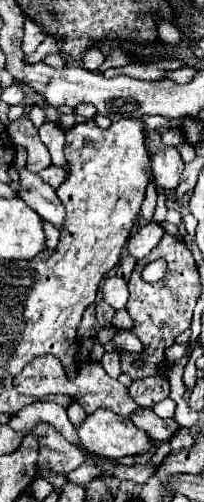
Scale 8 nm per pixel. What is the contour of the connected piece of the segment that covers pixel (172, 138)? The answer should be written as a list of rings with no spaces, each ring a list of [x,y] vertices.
[[[171,129],[171,131],[163,133],[161,137],[163,137],[163,143],[169,145],[169,147],[179,147],[179,145],[185,141],[185,139],[183,139],[183,133],[181,133],[179,129]]]

